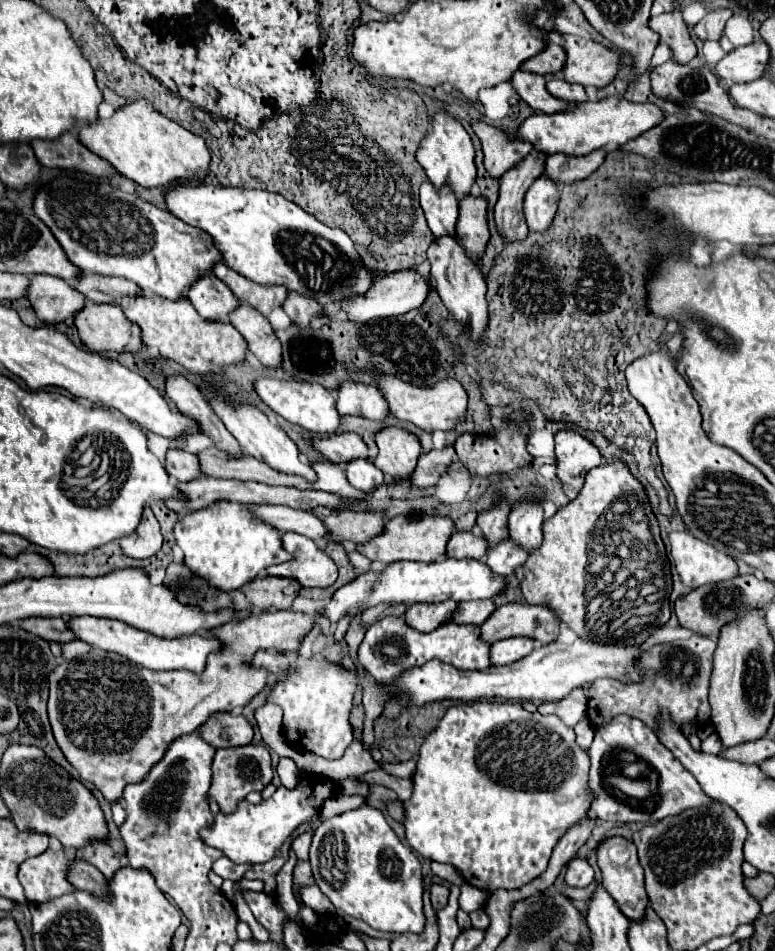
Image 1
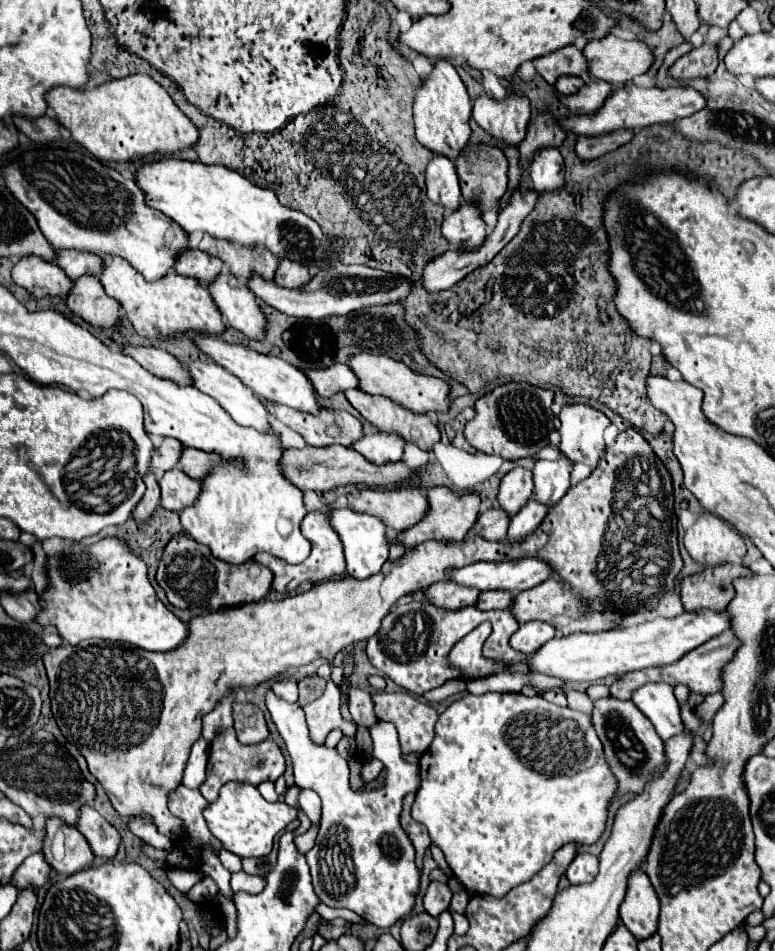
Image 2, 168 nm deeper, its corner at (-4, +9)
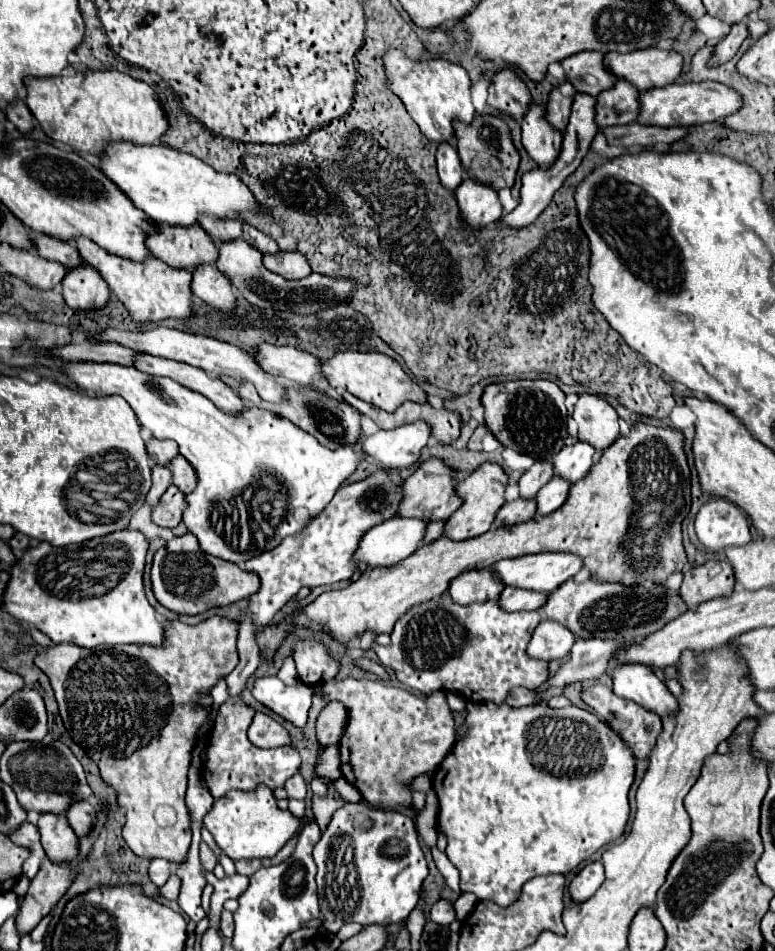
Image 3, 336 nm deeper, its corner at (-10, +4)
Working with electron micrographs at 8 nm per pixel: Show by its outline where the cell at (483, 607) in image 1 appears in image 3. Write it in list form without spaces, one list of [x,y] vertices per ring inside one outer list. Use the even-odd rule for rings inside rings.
[[[507,586],[501,592],[499,604],[501,608],[505,608],[507,612],[515,612],[515,610],[539,610],[545,602],[547,602],[549,594],[545,592],[531,592],[531,590],[521,590],[521,588],[511,588]]]

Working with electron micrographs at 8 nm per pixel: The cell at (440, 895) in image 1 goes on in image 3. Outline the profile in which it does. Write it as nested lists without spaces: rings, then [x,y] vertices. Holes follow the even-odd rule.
[[[439,900],[439,902],[435,902],[433,908],[431,908],[431,920],[437,922],[437,924],[443,924],[443,926],[449,926],[449,924],[455,920],[453,904],[447,902],[447,900]]]

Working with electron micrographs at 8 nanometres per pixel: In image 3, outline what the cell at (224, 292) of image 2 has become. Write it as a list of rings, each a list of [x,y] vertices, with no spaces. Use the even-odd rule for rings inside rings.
[[[199,264],[193,268],[193,280],[191,280],[191,292],[199,296],[203,302],[211,304],[213,308],[233,308],[235,306],[235,294],[231,288],[231,282],[223,272],[219,272],[211,264]]]

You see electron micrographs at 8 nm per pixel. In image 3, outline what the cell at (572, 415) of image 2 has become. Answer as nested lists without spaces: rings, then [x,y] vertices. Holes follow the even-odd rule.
[[[581,392],[573,410],[573,420],[579,426],[579,440],[595,444],[597,450],[605,450],[619,436],[619,416],[615,408],[599,396]]]

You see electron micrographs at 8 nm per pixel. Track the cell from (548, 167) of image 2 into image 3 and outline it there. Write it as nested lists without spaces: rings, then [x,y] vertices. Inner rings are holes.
[[[531,104],[521,118],[523,146],[539,166],[551,166],[561,152],[563,134],[545,120],[545,106]]]

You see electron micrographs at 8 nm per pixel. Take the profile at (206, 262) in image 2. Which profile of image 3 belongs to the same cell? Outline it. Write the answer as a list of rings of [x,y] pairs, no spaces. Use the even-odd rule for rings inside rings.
[[[191,224],[187,228],[159,226],[157,232],[147,236],[145,246],[163,262],[189,270],[201,262],[215,264],[215,256],[219,256],[213,238],[199,224]]]

